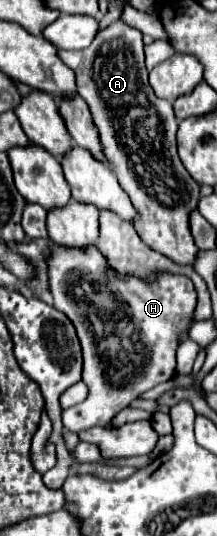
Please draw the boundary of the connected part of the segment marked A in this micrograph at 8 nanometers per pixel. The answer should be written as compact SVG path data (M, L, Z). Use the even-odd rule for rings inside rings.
M122 19L98 31L92 45L84 51L58 51L62 61L74 69L78 95L88 103L100 131L104 153L112 169L130 195L138 219L134 229L154 251L178 265L194 265L198 247L192 241L188 215L198 205L200 185L186 173L176 153L176 117L172 105L154 97L144 65L142 33Z

